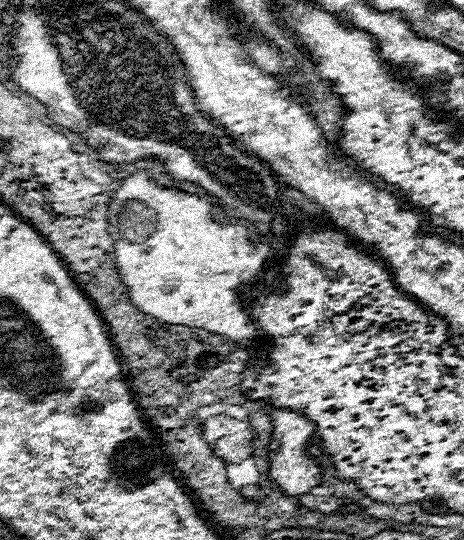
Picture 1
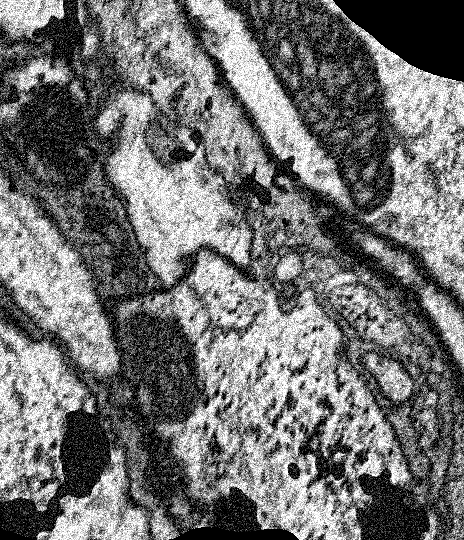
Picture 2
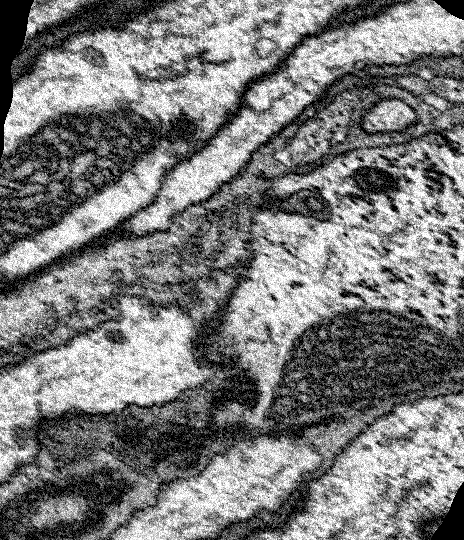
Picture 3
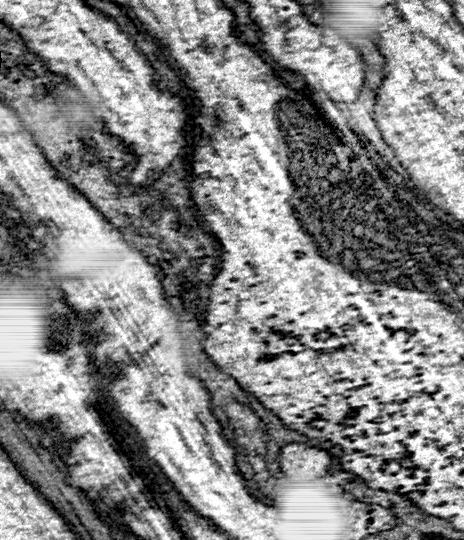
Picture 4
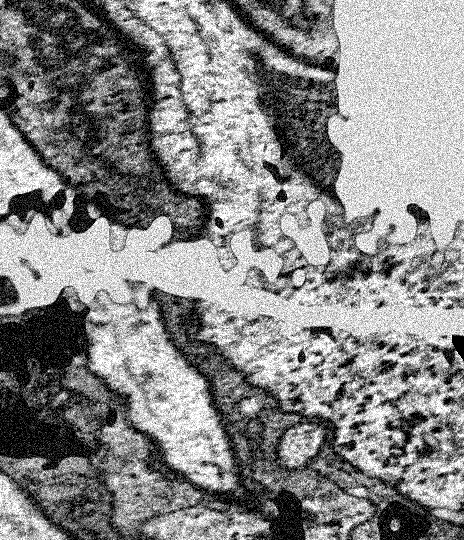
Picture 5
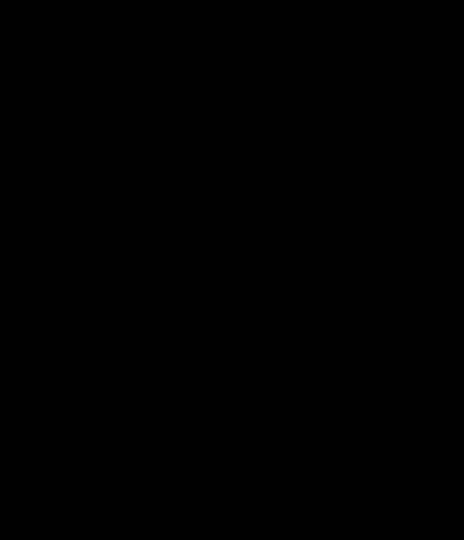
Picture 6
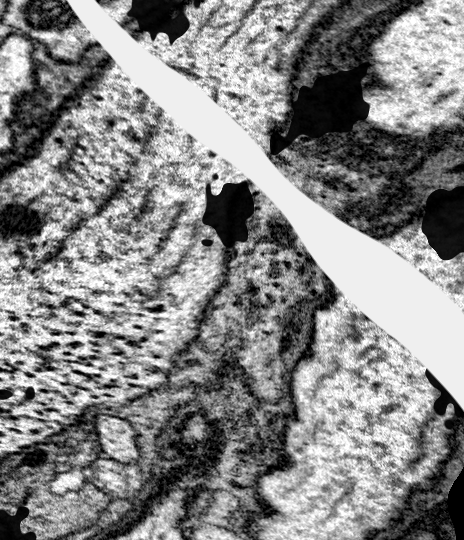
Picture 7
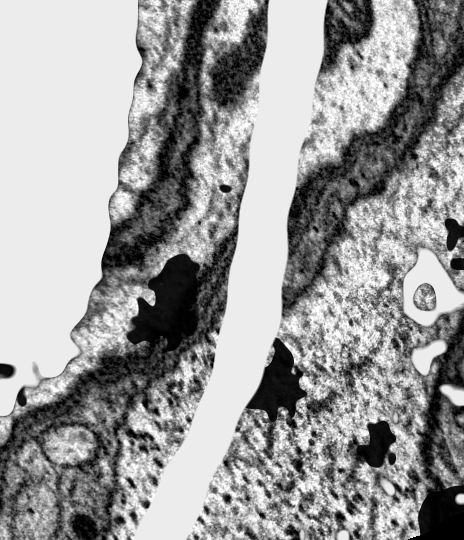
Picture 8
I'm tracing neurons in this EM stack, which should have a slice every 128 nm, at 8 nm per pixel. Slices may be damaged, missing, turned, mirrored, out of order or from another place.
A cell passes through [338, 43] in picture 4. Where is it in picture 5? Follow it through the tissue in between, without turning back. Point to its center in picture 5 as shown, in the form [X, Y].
[292, 8]

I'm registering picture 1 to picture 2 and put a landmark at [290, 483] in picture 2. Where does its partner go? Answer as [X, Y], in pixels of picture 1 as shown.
[422, 394]

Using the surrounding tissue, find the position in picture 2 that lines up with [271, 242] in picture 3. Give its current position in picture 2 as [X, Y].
[250, 274]

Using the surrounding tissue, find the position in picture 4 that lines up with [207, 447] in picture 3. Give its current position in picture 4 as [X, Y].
[255, 89]

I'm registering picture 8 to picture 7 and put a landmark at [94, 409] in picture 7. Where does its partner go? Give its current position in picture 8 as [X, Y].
[107, 444]

